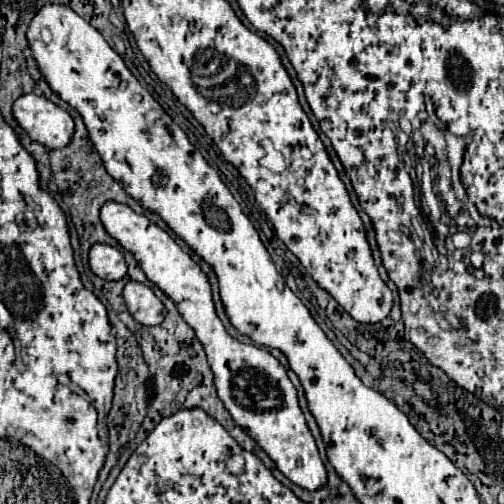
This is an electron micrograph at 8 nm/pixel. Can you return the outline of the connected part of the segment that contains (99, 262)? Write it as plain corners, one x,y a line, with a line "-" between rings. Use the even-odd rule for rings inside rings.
96,244
90,248
88,262
92,272
102,280
122,280
126,276
126,262
124,256
108,246
108,244

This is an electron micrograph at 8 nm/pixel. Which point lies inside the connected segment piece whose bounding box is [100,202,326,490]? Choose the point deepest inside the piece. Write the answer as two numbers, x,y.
254,387

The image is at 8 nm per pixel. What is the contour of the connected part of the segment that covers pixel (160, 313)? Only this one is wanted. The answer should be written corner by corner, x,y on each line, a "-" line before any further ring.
128,282
124,286
124,302
130,316
144,326
156,326
164,320
166,310
162,302
154,296
148,286
140,282

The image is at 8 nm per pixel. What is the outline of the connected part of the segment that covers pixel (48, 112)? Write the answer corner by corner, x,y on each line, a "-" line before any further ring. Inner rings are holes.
38,94
20,96
12,106
12,114
20,128
48,150
64,148
74,134
70,114

